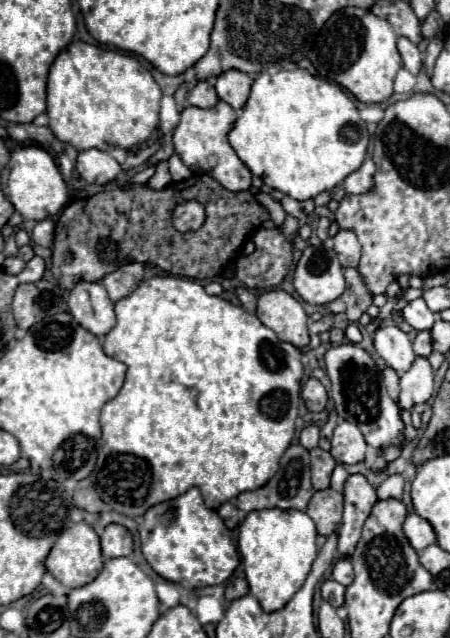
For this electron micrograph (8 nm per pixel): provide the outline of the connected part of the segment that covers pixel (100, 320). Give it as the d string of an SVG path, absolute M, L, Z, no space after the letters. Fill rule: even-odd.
M79 282L67 300L69 312L77 324L103 338L115 326L113 302L99 282Z

